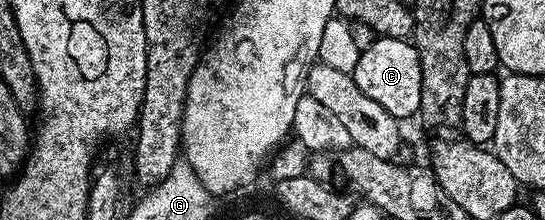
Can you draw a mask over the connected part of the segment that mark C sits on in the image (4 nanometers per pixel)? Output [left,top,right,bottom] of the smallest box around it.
[353,36,421,120]

